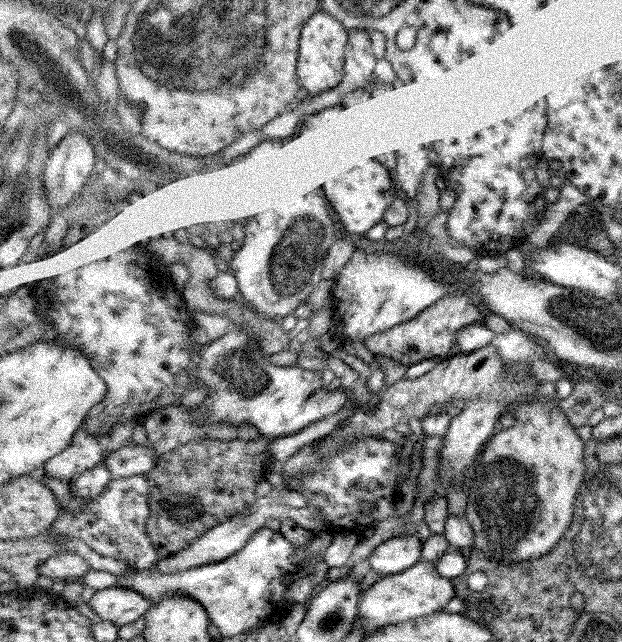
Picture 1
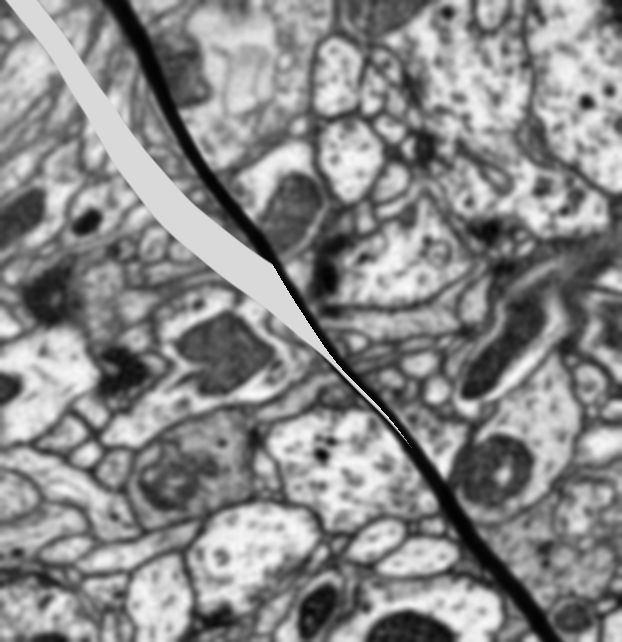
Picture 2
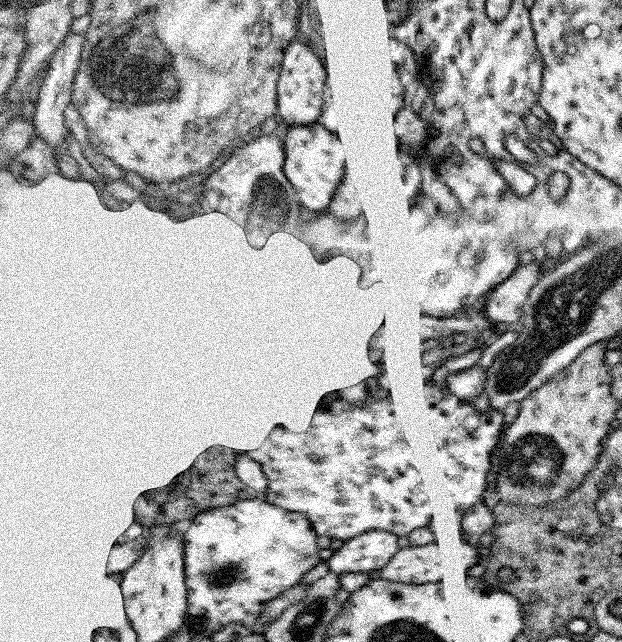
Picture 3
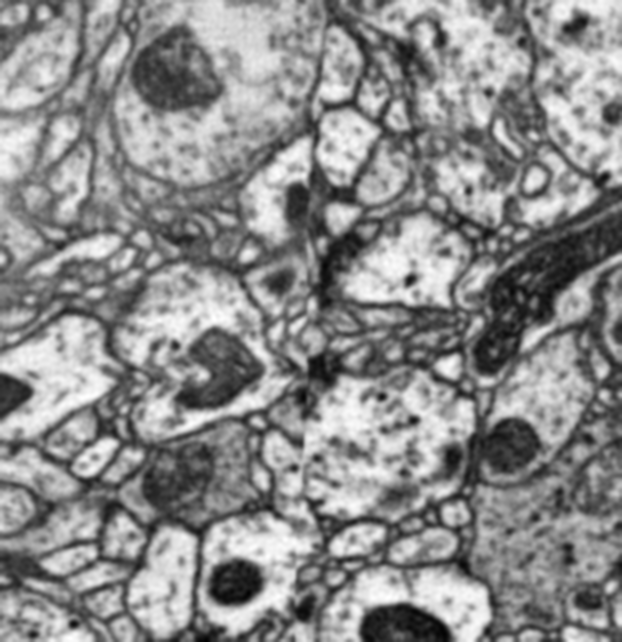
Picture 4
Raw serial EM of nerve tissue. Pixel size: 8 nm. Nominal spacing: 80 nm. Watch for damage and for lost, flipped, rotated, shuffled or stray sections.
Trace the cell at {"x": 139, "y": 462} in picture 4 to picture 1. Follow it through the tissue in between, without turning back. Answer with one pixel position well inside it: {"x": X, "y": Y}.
{"x": 112, "y": 536}

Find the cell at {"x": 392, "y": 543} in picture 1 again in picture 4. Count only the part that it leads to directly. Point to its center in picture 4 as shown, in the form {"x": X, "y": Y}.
{"x": 362, "y": 540}

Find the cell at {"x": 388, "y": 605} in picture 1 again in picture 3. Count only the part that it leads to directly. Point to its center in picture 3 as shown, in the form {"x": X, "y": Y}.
{"x": 429, "y": 564}

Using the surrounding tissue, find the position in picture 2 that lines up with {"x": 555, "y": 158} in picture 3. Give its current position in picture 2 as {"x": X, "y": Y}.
{"x": 538, "y": 161}

